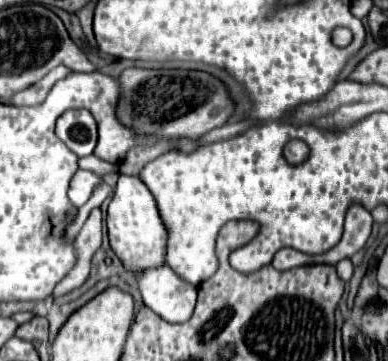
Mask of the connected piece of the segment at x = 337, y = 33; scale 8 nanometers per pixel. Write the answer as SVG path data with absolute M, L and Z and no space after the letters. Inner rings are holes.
M335 28L333 30L333 44L335 46L339 46L339 48L343 48L343 46L349 46L351 44L351 30L349 28Z

